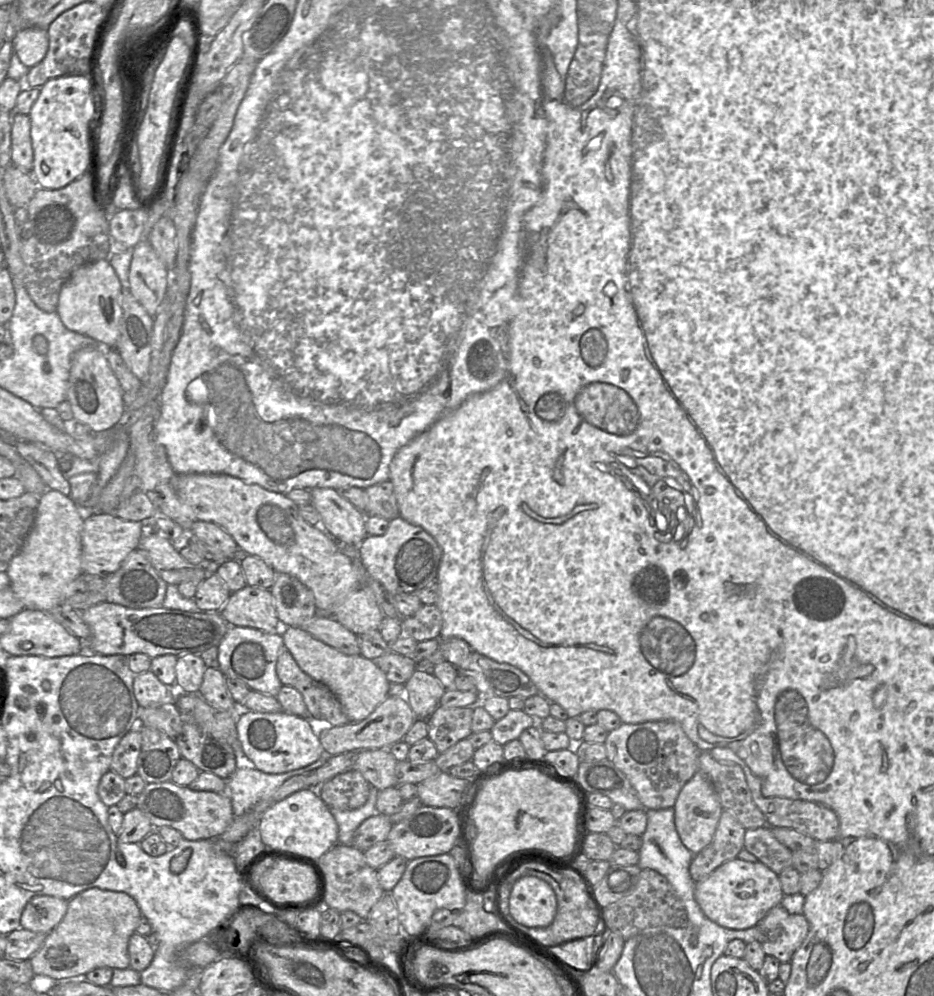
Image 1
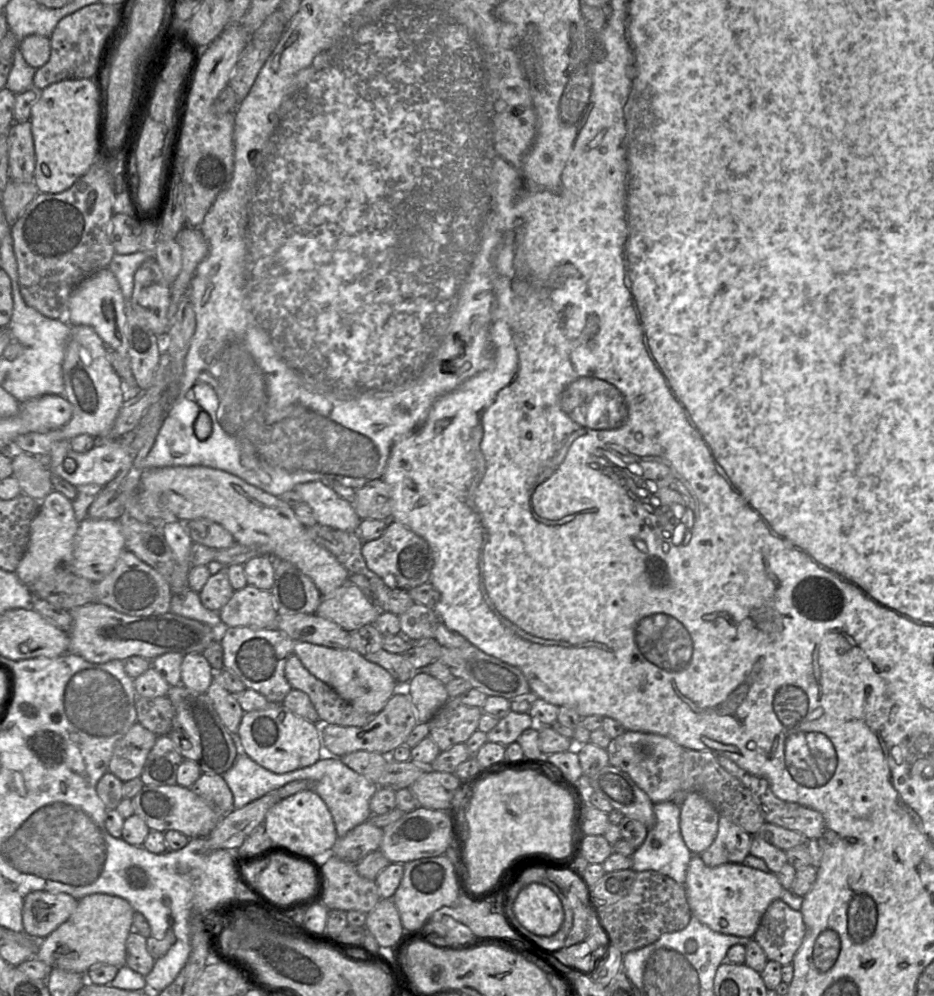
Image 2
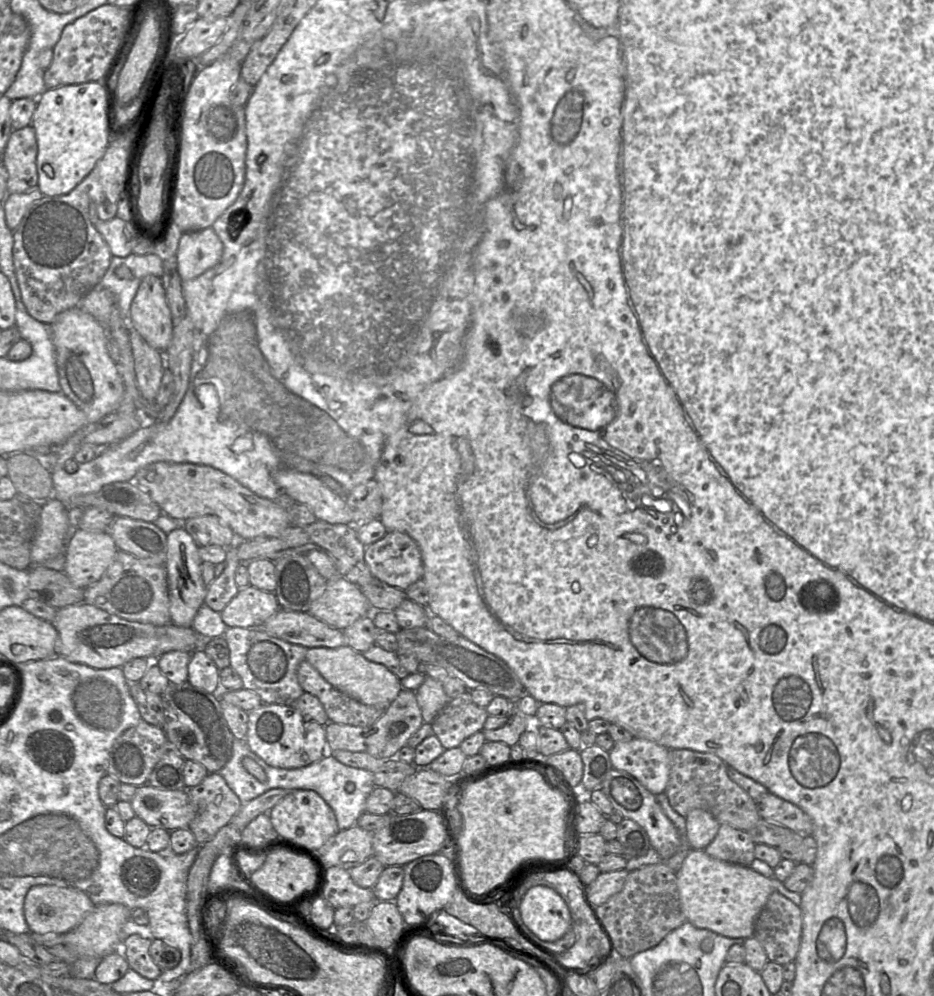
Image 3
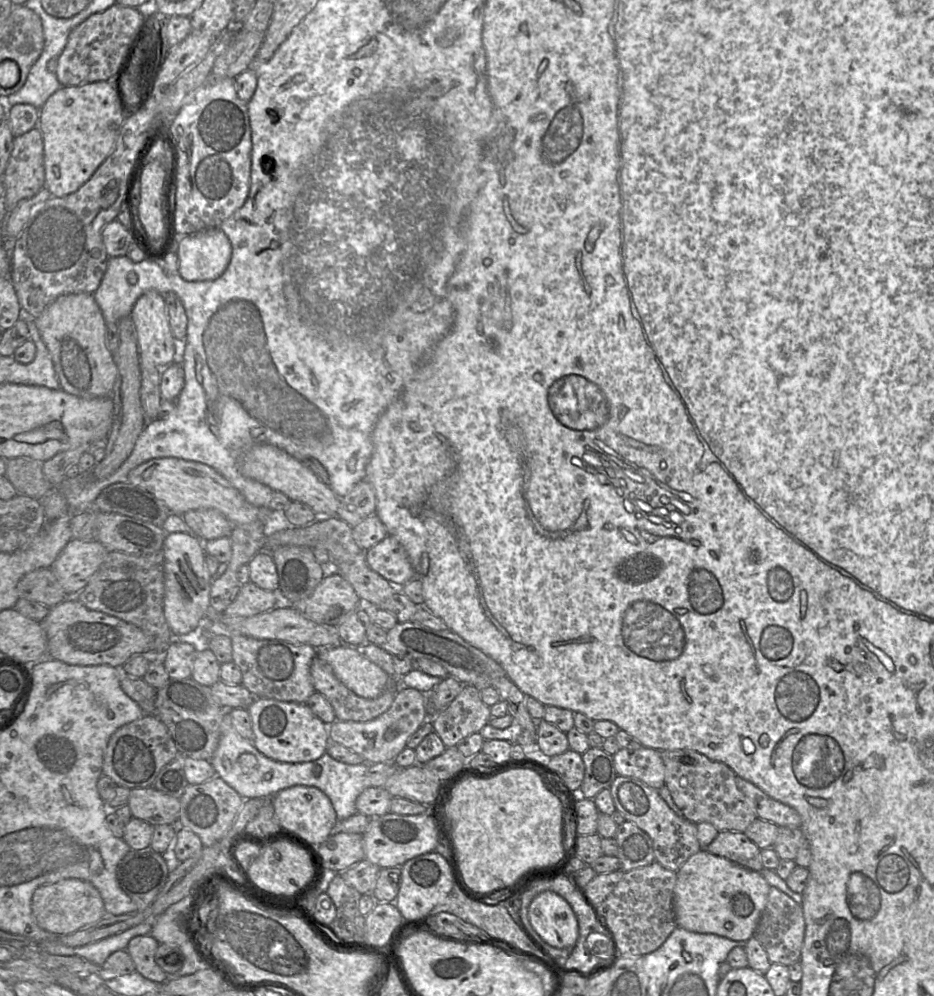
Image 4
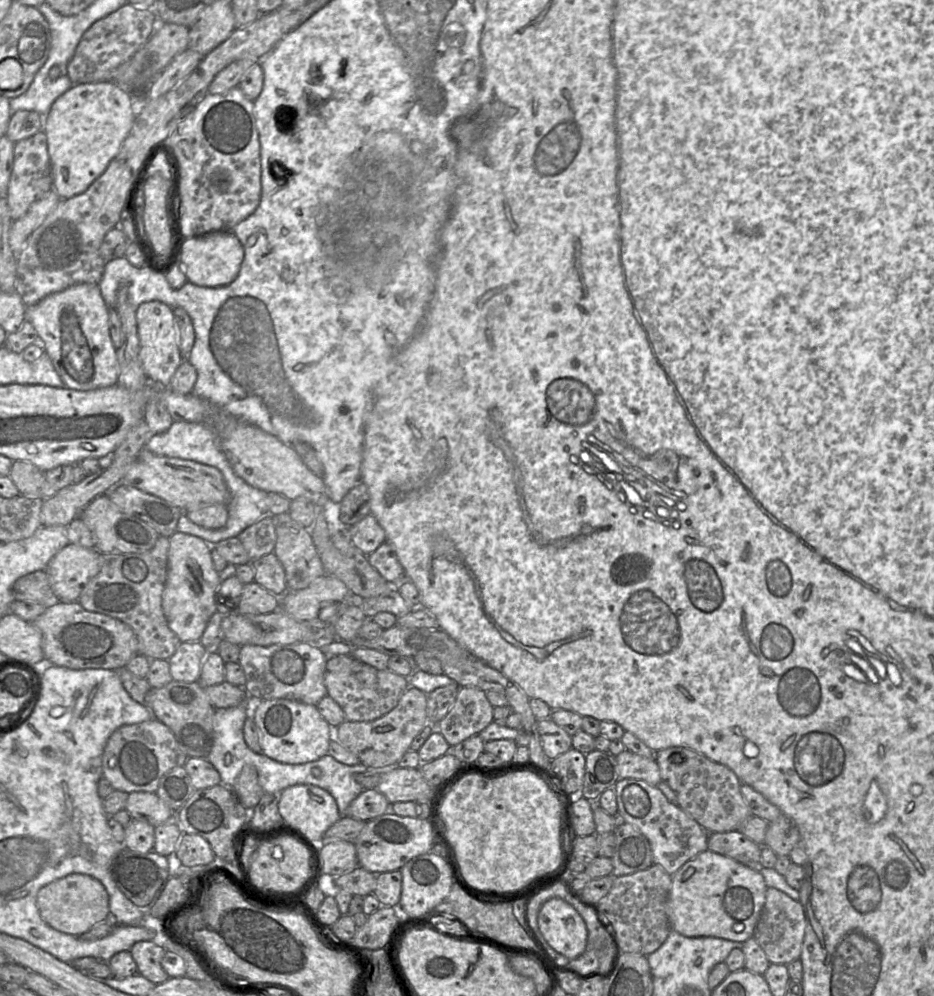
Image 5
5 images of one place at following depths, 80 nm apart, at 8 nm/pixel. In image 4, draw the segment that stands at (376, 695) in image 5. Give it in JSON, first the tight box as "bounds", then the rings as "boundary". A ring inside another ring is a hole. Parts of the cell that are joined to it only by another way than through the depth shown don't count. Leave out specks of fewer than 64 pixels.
{"bounds":[310,657,397,721],"boundary":[[[318,657],[311,663],[310,675],[315,692],[321,693],[328,700],[339,721],[371,721],[389,709],[397,693],[397,688],[392,686],[378,698],[360,697],[341,683],[331,667]]]}

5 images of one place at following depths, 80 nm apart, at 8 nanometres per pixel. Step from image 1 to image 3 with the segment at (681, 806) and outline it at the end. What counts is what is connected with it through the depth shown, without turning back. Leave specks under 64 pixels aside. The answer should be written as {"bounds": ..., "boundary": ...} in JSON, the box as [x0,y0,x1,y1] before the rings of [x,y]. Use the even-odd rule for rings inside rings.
{"bounds":[686,809,720,850],"boundary":[[[693,809],[686,820],[686,842],[692,850],[704,850],[718,833],[720,823],[709,812]]]}

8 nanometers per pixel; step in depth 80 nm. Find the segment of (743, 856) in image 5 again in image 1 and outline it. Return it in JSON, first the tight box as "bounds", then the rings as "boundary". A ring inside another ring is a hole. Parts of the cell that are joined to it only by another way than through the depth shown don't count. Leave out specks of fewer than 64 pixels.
{"bounds":[689,810,746,882],"boundary":[[[722,810],[712,841],[694,855],[689,872],[695,882],[700,882],[723,863],[737,858],[744,848],[746,829],[728,811]]]}

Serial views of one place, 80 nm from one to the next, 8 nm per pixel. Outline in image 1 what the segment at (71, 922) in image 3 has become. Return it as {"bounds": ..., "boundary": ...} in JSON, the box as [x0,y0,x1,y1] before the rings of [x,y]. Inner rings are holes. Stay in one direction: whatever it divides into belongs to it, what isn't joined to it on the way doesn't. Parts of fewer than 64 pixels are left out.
{"bounds":[20,895,68,934],"boundary":[[[49,895],[34,896],[26,904],[20,918],[20,928],[48,934],[63,919],[68,901]]]}

